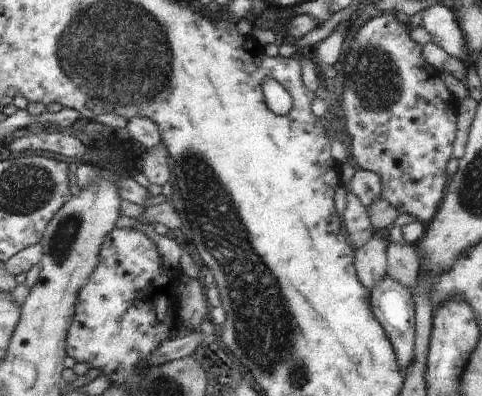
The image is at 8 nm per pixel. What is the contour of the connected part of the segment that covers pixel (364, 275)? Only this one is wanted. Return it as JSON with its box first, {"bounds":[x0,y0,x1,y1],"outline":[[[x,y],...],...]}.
{"bounds":[354,234,388,293],"outline":[[[374,234],[365,246],[355,251],[354,263],[357,280],[370,293],[387,276],[387,245],[388,242],[385,242],[381,236]]]}

